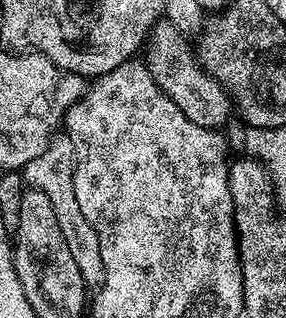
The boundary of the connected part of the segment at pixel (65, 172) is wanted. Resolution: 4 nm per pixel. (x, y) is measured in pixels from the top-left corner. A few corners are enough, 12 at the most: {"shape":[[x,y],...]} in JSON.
{"shape":[[55,134],[24,169],[56,209],[87,288],[104,281],[100,237],[80,213],[74,146]]}

